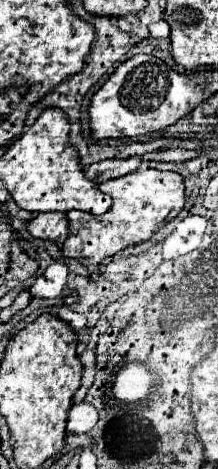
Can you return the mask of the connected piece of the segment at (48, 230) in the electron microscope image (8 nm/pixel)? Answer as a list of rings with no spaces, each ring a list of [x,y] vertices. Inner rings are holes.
[[[59,211],[37,213],[35,219],[31,219],[27,223],[27,229],[33,237],[53,241],[61,247],[69,235],[69,221],[67,221],[67,215],[59,213]]]

